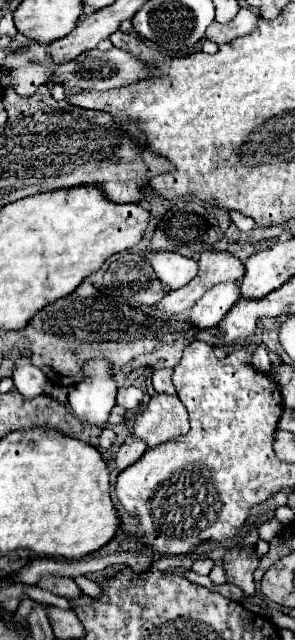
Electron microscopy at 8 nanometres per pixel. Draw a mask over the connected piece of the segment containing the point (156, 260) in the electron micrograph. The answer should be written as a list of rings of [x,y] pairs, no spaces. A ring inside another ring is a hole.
[[[173,251],[155,253],[151,257],[151,265],[157,273],[157,279],[171,289],[179,289],[187,285],[197,275],[199,269],[195,257],[183,257]]]

